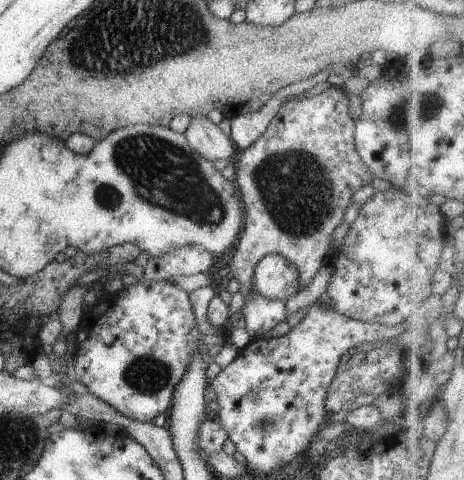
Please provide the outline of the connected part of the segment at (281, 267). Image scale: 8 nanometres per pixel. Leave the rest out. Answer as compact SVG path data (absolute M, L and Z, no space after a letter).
M279 253L261 257L255 266L252 285L261 296L289 299L299 291L298 268Z

